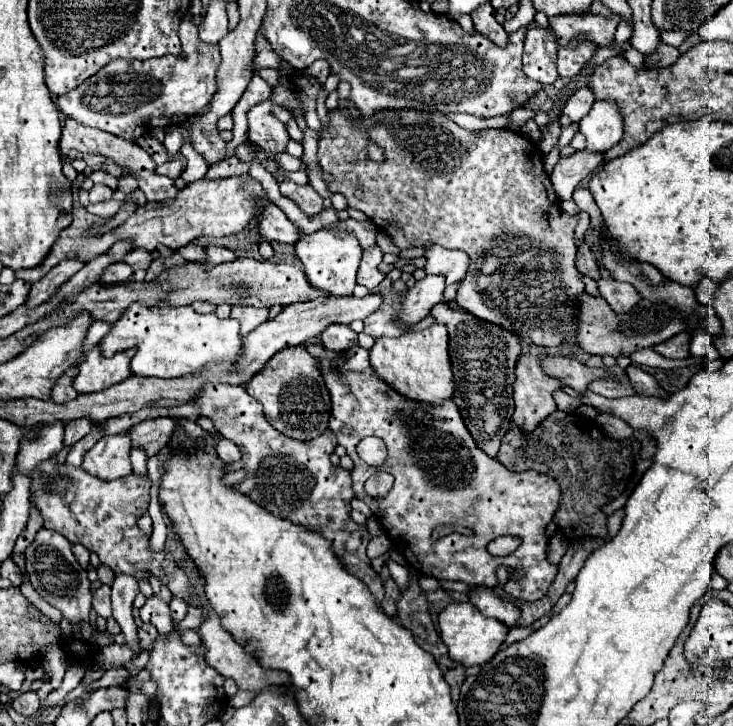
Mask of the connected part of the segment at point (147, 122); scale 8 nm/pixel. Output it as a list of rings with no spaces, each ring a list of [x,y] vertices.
[[[190,15],[182,19],[178,35],[182,41],[182,55],[164,55],[150,61],[110,61],[96,75],[86,79],[86,83],[74,87],[74,91],[54,97],[54,103],[78,123],[128,141],[136,141],[152,127],[174,125],[180,115],[184,123],[200,107],[206,107],[214,95],[214,75],[220,63],[220,51],[218,45],[204,45],[198,39],[198,27],[192,23]]]

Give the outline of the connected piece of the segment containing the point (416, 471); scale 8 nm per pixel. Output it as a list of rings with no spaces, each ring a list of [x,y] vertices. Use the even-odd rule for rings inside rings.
[[[306,343],[306,351],[318,359],[324,383],[330,391],[332,399],[332,411],[330,411],[330,431],[336,435],[338,445],[342,445],[348,453],[348,457],[354,461],[352,469],[352,481],[354,481],[354,493],[360,501],[370,505],[372,513],[380,519],[380,525],[392,539],[392,545],[406,557],[406,561],[422,571],[426,577],[434,579],[448,579],[448,581],[462,581],[472,587],[496,587],[496,567],[506,565],[512,569],[512,573],[520,573],[520,577],[510,577],[506,581],[506,593],[512,597],[518,597],[522,601],[538,601],[546,595],[548,587],[552,585],[558,567],[550,565],[546,559],[546,527],[552,521],[558,503],[560,503],[560,487],[558,483],[542,473],[536,471],[524,471],[524,473],[512,473],[498,459],[488,457],[472,439],[470,431],[466,429],[460,411],[452,399],[446,399],[446,403],[440,403],[438,407],[430,407],[430,403],[414,403],[408,401],[404,395],[398,395],[398,391],[390,389],[388,383],[382,383],[378,375],[374,375],[368,359],[368,349],[356,345],[350,347],[350,351],[328,351],[320,343]],[[376,435],[380,437],[388,447],[388,457],[380,467],[368,467],[358,455],[356,445],[360,439]],[[376,471],[388,471],[396,479],[396,491],[390,491],[382,499],[372,499],[364,493],[364,481],[374,475]],[[440,525],[458,525],[468,527],[474,531],[472,537],[450,531],[448,535],[440,537],[436,543],[432,543],[432,533]],[[500,535],[512,535],[518,537],[522,543],[520,547],[506,555],[506,557],[494,557],[488,553],[488,543],[494,537]]]

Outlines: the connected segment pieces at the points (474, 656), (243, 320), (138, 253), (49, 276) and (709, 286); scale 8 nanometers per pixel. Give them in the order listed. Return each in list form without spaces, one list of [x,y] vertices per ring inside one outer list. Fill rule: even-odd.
[[[452,603],[452,605],[448,605],[438,617],[438,627],[440,627],[442,641],[448,647],[450,659],[464,665],[464,667],[482,665],[490,657],[494,657],[500,651],[500,647],[502,647],[502,643],[504,643],[504,639],[510,631],[498,619],[482,615],[472,603]]]
[[[232,307],[230,317],[240,321],[240,333],[248,335],[258,325],[268,321],[268,309],[256,309],[256,307]]]
[[[134,249],[132,253],[128,253],[124,257],[124,261],[136,271],[136,269],[148,269],[150,263],[152,263],[152,253],[150,251],[142,251],[142,249]]]
[[[64,259],[64,261],[60,261],[60,263],[58,263],[56,267],[52,267],[40,281],[36,281],[36,283],[32,285],[26,305],[36,307],[36,305],[48,301],[50,295],[54,295],[54,291],[56,291],[64,281],[68,281],[74,273],[78,273],[82,267],[84,267],[84,261],[80,261],[80,259]]]
[[[702,279],[696,287],[694,287],[694,293],[696,293],[696,299],[704,305],[710,305],[712,299],[714,299],[714,291],[716,291],[716,283],[712,283],[710,279]]]

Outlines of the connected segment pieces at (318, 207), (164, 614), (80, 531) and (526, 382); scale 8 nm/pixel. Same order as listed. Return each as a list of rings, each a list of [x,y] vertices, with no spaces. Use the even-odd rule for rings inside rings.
[[[276,177],[276,181],[280,183],[280,193],[288,199],[294,199],[294,203],[306,215],[316,215],[322,211],[322,197],[312,189],[312,185],[296,185],[282,177]]]
[[[160,595],[148,597],[144,607],[139,610],[139,615],[144,623],[152,623],[158,629],[158,633],[174,631],[172,617],[170,617],[170,607],[168,607],[166,601],[162,601]]]
[[[56,459],[40,463],[34,473],[32,485],[34,503],[44,517],[44,527],[62,533],[70,543],[82,543],[86,549],[98,553],[100,561],[106,563],[114,573],[128,573],[134,577],[146,577],[148,571],[158,575],[170,587],[172,595],[190,601],[188,577],[182,567],[176,565],[168,553],[152,553],[148,549],[148,537],[136,527],[136,519],[144,513],[150,501],[148,477],[136,477],[134,473],[116,481],[102,481],[92,477],[84,469],[56,465]]]
[[[530,345],[526,353],[518,357],[516,363],[516,383],[514,383],[514,415],[512,421],[522,427],[524,431],[532,431],[546,415],[556,411],[556,401],[552,397],[554,391],[562,389],[564,383],[560,379],[552,379],[542,371],[542,355],[546,355],[546,349],[540,345]]]

